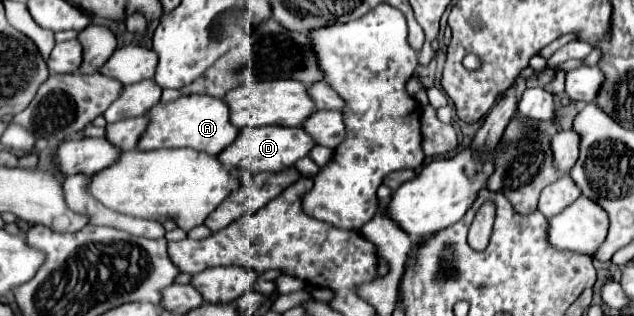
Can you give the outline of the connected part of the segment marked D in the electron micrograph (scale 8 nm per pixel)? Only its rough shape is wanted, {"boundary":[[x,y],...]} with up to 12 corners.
{"boundary":[[303,127],[241,129],[217,159],[279,173],[317,143]]}

